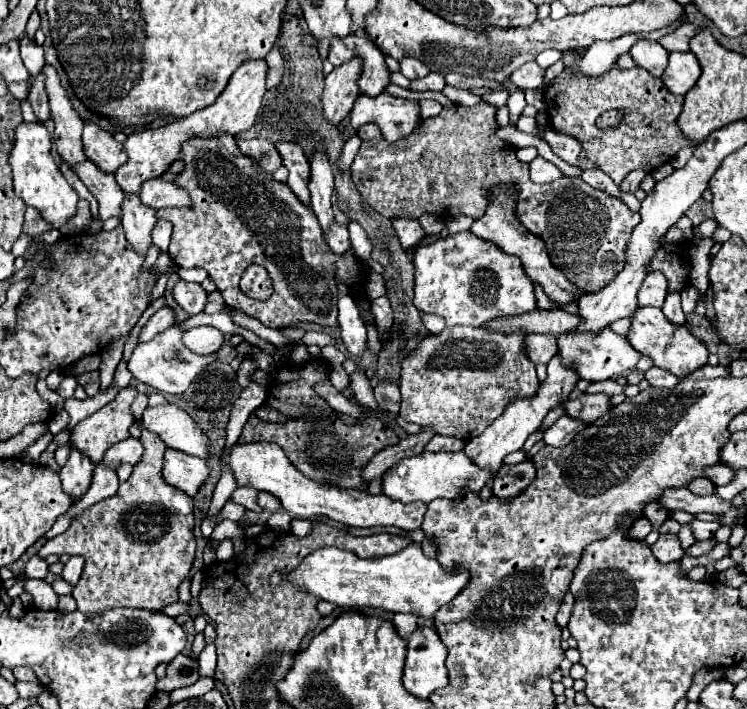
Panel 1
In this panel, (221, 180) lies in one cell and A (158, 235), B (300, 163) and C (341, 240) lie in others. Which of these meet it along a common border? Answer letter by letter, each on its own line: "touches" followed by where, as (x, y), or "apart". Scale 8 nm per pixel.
A: touches (172, 231)
B: touches (297, 196)
C: touches (334, 252)

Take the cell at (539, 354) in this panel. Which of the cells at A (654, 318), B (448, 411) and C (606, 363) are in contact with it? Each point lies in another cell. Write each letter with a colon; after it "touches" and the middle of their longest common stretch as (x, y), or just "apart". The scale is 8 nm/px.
A: apart
B: touches (526, 353)
C: touches (555, 345)

